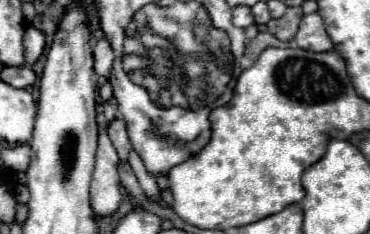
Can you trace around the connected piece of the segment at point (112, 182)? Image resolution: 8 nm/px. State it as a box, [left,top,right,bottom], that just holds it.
[90,128,122,218]

